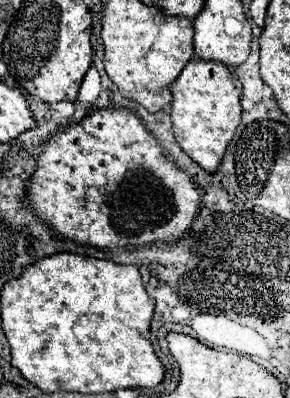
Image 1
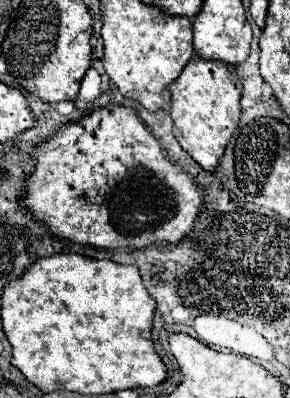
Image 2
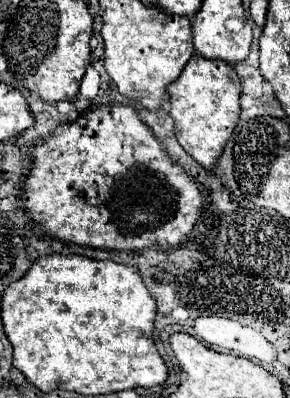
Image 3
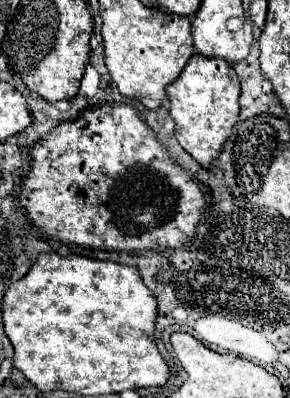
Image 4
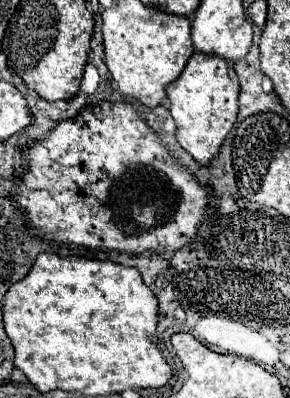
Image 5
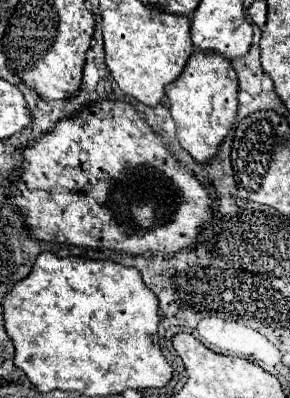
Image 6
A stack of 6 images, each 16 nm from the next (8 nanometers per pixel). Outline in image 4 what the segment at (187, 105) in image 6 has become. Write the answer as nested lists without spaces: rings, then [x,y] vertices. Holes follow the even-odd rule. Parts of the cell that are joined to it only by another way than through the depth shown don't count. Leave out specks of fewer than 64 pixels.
[[[194,54],[166,92],[170,100],[170,114],[176,122],[176,140],[198,164],[210,168],[212,160],[218,158],[226,138],[238,122],[240,80],[232,70],[232,64]]]

